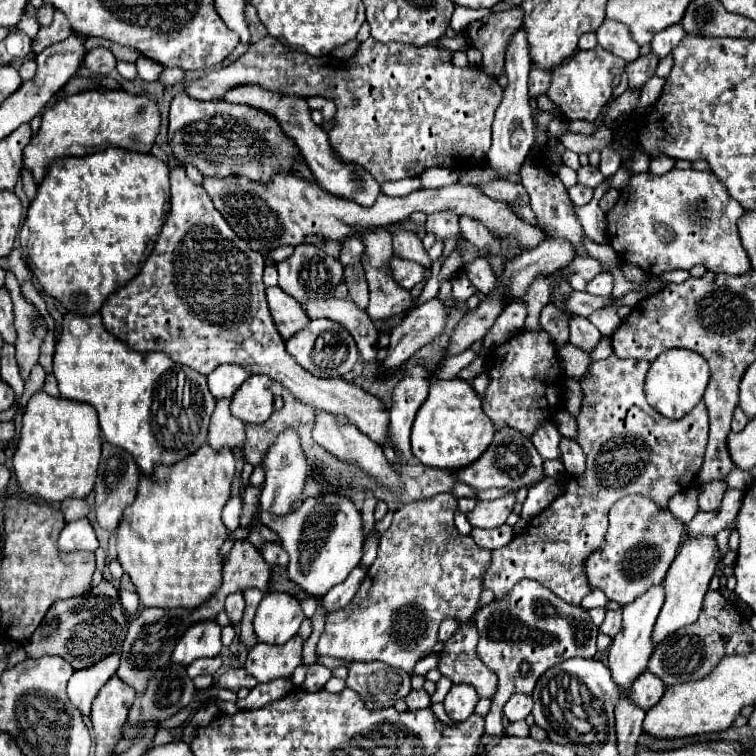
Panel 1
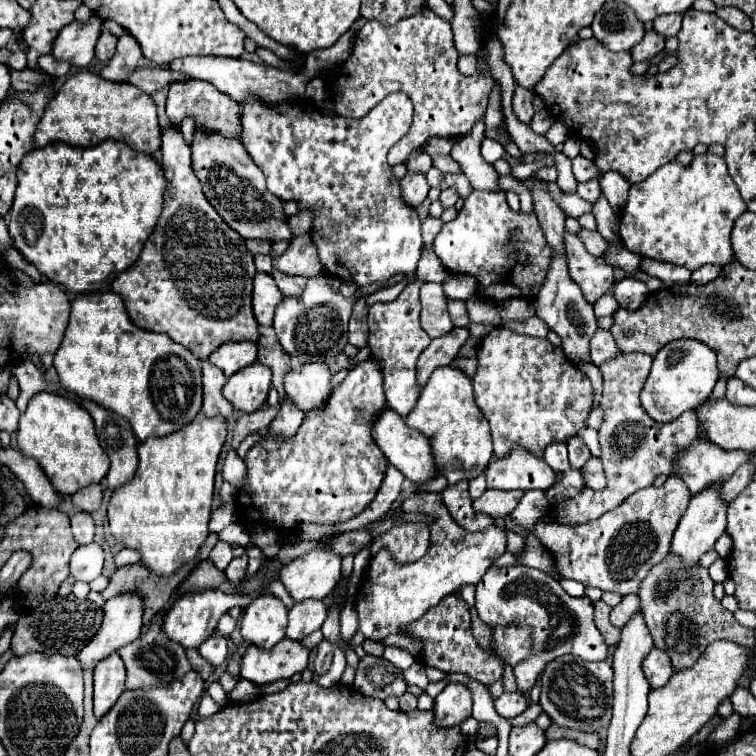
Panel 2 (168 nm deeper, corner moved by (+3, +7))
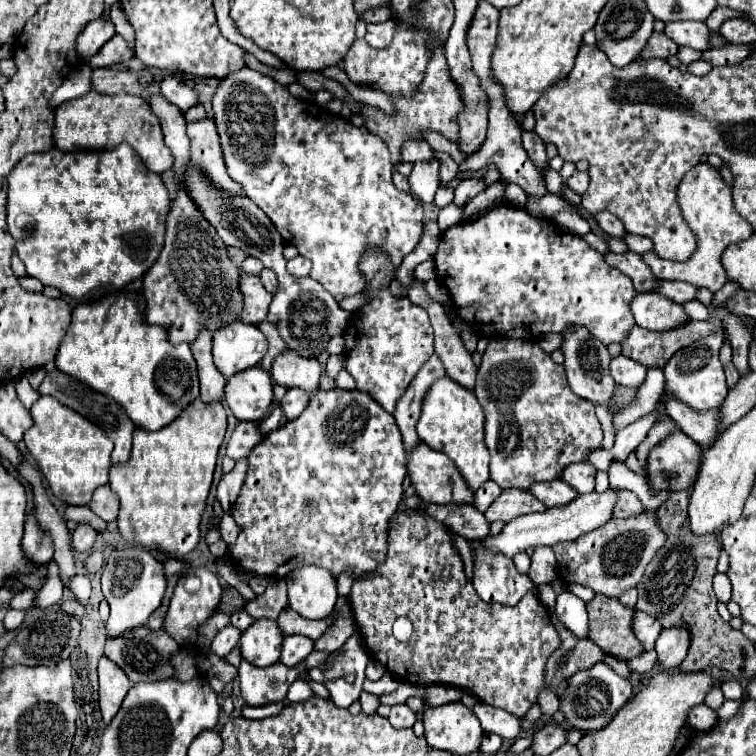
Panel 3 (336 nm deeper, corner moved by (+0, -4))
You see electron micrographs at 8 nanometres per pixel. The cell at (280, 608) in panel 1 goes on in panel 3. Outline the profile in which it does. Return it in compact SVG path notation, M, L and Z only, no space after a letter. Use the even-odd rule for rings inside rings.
M257 619L247 631L243 631L239 649L241 657L255 667L269 667L279 661L283 633L271 619Z

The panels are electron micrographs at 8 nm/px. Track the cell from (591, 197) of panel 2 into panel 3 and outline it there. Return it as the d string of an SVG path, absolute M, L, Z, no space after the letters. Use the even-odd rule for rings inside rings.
M601 211L599 215L595 215L599 227L609 233L611 237L617 237L617 239L623 239L627 235L627 229L623 227L623 223L619 223L619 219L615 215L611 215L609 211Z

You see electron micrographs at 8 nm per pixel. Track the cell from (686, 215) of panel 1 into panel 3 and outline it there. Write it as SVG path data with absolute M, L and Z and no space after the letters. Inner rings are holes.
M707 163L695 165L683 177L683 183L679 185L679 205L689 227L695 231L695 235L699 235L699 251L687 263L667 263L667 259L659 259L655 251L649 251L641 257L663 281L685 281L685 283L693 283L697 287L705 287L711 293L715 293L727 283L727 273L723 271L723 265L721 265L723 251L731 243L749 239L753 235L753 227L735 211L731 187Z

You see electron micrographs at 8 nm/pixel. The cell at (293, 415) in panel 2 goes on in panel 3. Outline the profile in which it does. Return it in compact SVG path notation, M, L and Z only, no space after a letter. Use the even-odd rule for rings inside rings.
M291 387L283 395L281 409L285 411L287 419L295 419L295 417L301 415L301 411L307 407L307 403L309 403L309 393L303 391L303 389L299 389L299 387Z

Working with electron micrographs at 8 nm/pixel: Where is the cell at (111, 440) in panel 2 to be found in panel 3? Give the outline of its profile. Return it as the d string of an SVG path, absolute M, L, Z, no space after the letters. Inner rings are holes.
M53 371L53 373L47 373L43 383L41 383L41 389L39 389L39 395L51 395L55 399L59 399L63 405L71 407L73 411L81 413L83 417L91 419L95 425L99 425L115 443L115 449L113 449L113 463L123 463L129 459L129 453L131 453L131 437L133 437L133 431L135 431L135 423L131 423L129 415L125 413L125 409L115 403L113 399L109 399L107 395L103 393L97 393L93 391L89 385L81 383L79 379L75 377L69 377L61 371Z

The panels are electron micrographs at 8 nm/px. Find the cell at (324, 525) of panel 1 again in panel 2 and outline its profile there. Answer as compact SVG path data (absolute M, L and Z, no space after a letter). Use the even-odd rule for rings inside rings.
M312 548L308 554L298 556L280 570L280 580L296 602L308 598L326 598L336 588L340 576L342 576L342 556L336 554L332 548Z

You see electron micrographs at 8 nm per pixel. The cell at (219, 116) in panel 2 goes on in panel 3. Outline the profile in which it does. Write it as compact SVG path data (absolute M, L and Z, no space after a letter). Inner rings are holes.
M171 75L161 81L161 95L173 105L177 105L181 111L187 111L189 107L197 105L197 91L187 87L183 83L183 77L179 75Z

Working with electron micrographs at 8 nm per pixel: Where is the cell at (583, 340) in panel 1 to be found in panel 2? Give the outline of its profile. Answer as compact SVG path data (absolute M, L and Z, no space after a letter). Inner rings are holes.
M598 328L590 338L590 360L600 366L604 360L610 360L612 356L618 356L618 354L620 350L616 348L612 334L608 330Z

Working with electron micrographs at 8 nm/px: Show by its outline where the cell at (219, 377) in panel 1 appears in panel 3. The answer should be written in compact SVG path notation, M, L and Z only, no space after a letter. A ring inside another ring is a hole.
M233 319L213 335L213 361L223 377L259 365L267 353L267 339L255 325Z

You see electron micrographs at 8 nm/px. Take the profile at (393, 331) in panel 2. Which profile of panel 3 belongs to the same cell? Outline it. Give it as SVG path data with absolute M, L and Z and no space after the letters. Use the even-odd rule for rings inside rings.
M371 247L363 255L359 263L359 271L363 271L363 277L367 281L367 301L365 305L355 311L349 319L349 325L343 333L345 339L345 359L343 359L343 369L353 375L357 381L357 391L369 393L385 411L393 413L395 411L395 401L403 395L403 391L409 387L417 371L423 367L423 363L433 355L433 327L429 323L427 311L423 307L411 303L407 297L395 297L389 293L389 281L395 279L395 275L389 275L389 259L383 249Z

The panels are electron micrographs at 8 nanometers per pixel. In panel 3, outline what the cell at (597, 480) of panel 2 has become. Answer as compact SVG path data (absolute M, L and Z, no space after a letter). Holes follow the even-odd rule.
M619 491L619 503L615 507L615 517L633 517L633 515L641 515L645 511L645 507L641 505L641 501L637 499L635 493L631 491Z

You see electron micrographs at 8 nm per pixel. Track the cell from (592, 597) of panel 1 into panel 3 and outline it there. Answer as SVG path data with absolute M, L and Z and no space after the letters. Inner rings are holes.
M563 591L557 595L557 603L555 603L555 613L557 619L577 637L577 639L587 639L587 609L585 609L585 601L581 601L579 597L575 597L569 591Z

